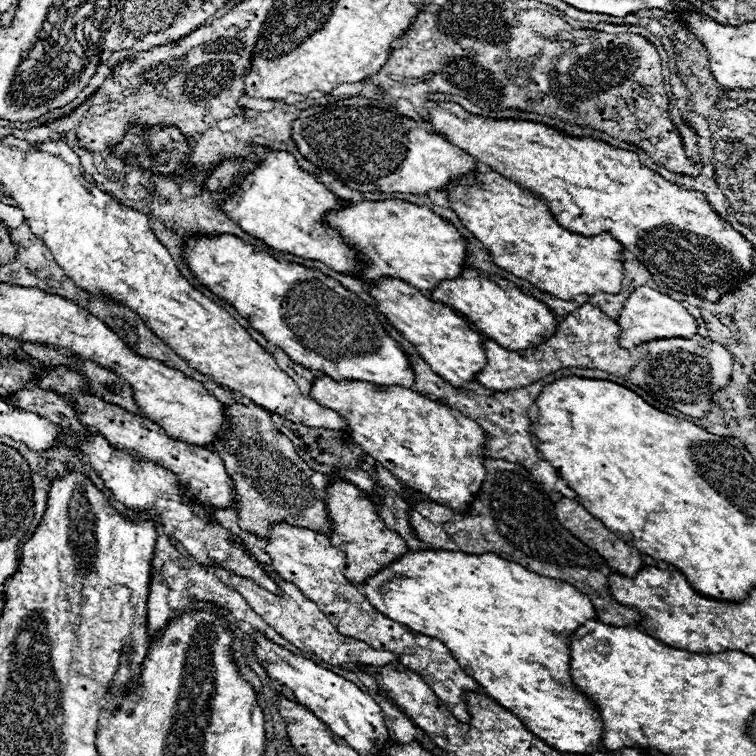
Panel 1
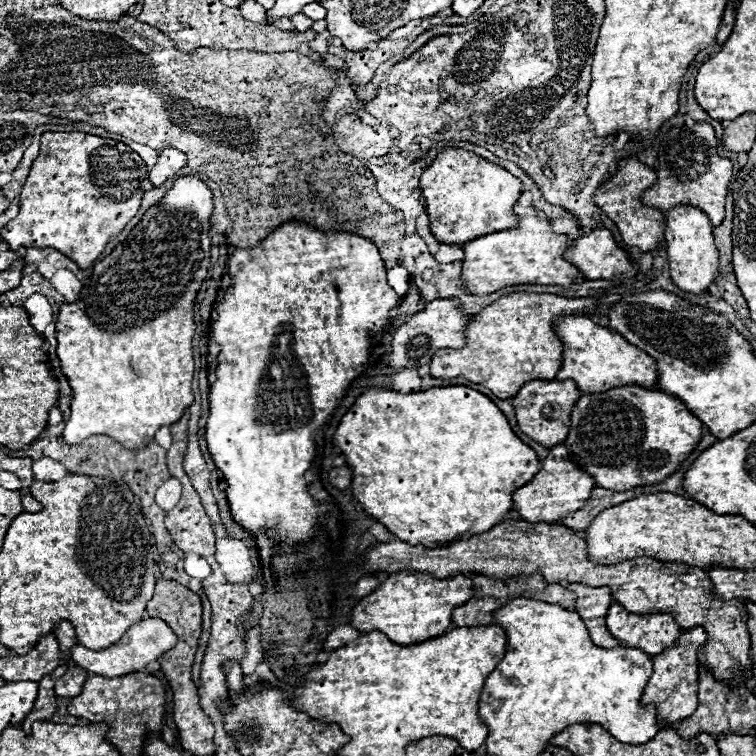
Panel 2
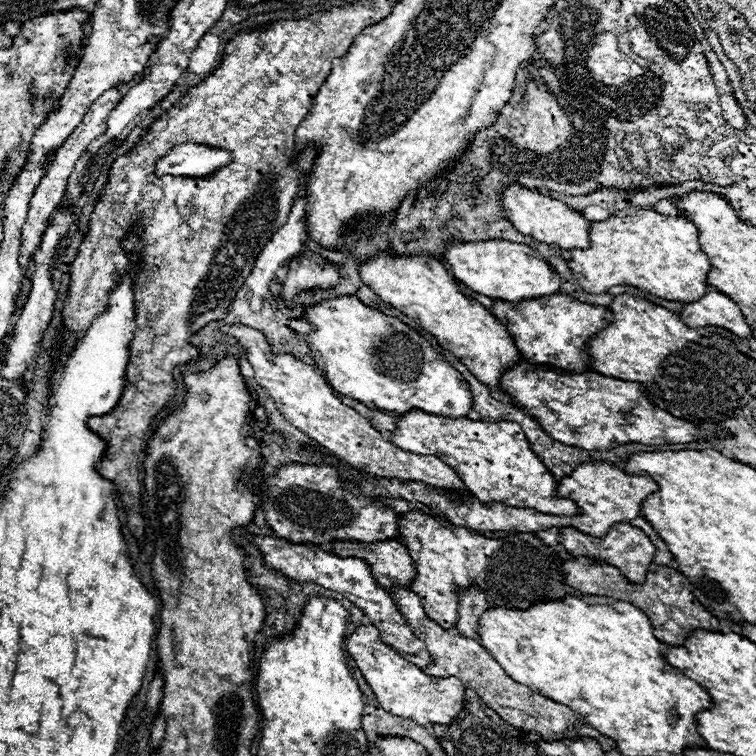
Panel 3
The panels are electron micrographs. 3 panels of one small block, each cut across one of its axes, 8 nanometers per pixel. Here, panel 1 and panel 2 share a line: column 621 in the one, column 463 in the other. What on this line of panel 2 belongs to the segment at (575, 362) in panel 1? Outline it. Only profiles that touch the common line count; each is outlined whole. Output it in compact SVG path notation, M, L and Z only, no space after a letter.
M512 292L488 304L472 316L466 326L466 346L460 350L438 350L430 362L434 378L464 376L470 382L484 384L498 398L508 400L518 394L528 380L554 380L562 366L562 342L554 332L554 318L580 312L594 312L592 298L560 298L554 294Z

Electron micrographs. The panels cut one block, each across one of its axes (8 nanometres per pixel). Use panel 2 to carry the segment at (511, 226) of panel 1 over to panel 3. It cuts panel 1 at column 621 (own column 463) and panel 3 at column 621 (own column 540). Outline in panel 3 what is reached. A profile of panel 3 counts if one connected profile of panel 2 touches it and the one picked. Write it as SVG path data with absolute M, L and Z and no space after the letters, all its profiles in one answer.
M630 210L624 214L616 214L606 222L592 222L590 248L570 250L570 256L572 258L568 264L572 266L572 274L576 276L578 284L592 294L606 292L608 288L618 284L626 284L670 302L692 302L708 292L706 278L710 272L710 260L698 244L698 228L686 218L670 218L654 210Z

